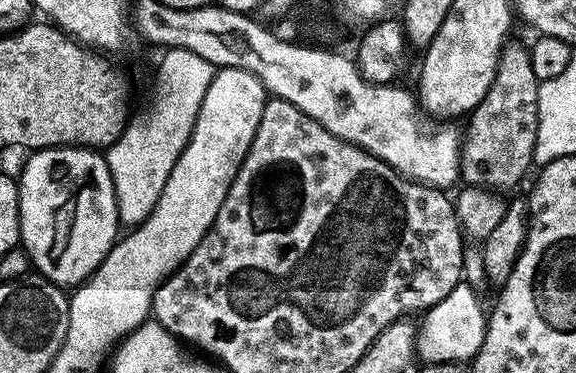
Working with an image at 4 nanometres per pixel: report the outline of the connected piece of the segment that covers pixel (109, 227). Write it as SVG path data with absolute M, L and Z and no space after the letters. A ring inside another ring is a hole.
M44 147L28 156L19 174L19 213L21 214L21 242L29 255L30 264L56 287L76 289L99 269L109 250L119 238L117 198L104 154L92 147Z

